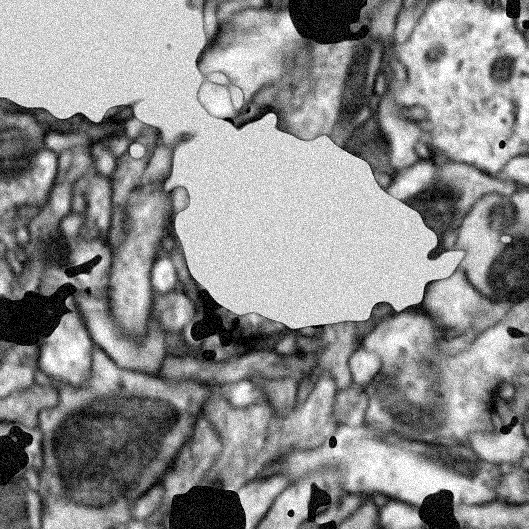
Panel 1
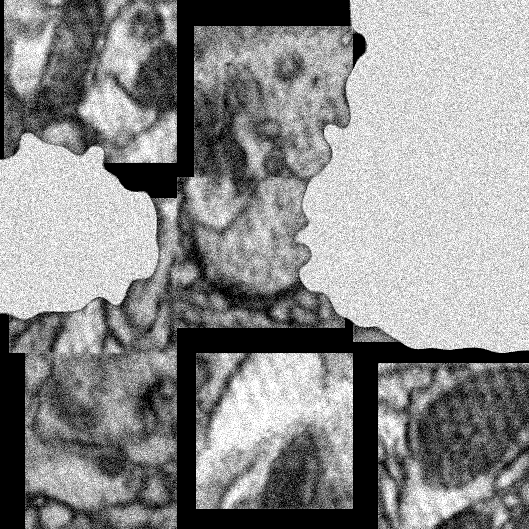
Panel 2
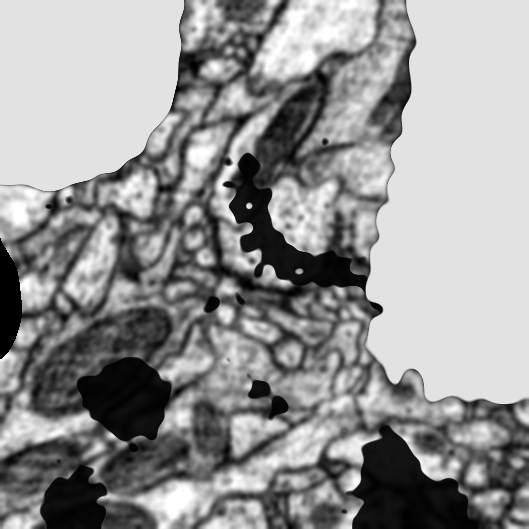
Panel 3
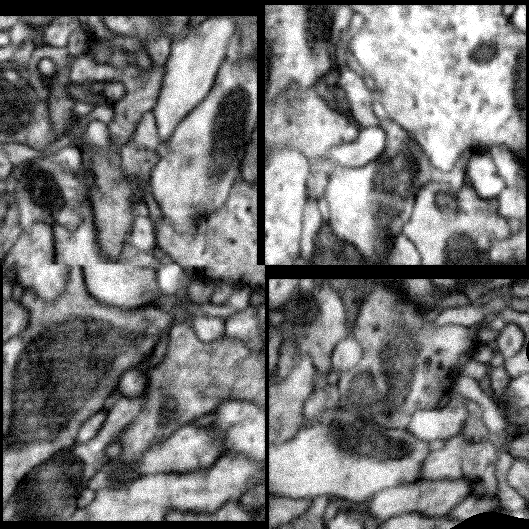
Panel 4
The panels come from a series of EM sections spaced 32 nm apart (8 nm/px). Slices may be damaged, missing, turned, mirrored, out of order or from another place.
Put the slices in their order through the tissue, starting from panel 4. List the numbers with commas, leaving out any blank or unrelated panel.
4, 1, 2, 3

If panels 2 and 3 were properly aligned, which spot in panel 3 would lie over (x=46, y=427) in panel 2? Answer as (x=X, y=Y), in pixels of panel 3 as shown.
(x=369, y=398)

